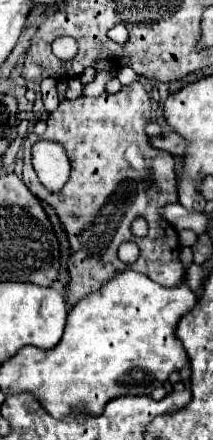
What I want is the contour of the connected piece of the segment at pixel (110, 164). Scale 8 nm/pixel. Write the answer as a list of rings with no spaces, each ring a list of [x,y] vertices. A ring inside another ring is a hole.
[[[139,81],[123,87],[119,93],[115,95],[99,95],[99,97],[85,97],[81,95],[75,101],[63,99],[59,103],[59,107],[49,115],[47,119],[47,131],[43,135],[37,133],[29,133],[25,143],[23,143],[23,183],[27,185],[27,189],[41,201],[47,203],[55,209],[67,237],[69,237],[69,259],[67,259],[67,271],[69,271],[69,289],[67,289],[67,303],[75,305],[83,295],[95,293],[97,289],[101,289],[107,281],[111,281],[115,277],[115,273],[119,271],[139,271],[145,273],[147,277],[151,277],[153,281],[165,285],[165,287],[175,287],[181,285],[185,281],[185,269],[183,263],[179,259],[181,253],[181,245],[179,245],[179,235],[175,231],[173,225],[169,225],[163,215],[159,213],[159,209],[167,203],[175,203],[177,201],[177,179],[175,179],[175,161],[173,155],[153,149],[149,145],[149,137],[143,131],[145,125],[151,121],[151,101],[149,101],[149,93],[143,89],[143,85]],[[37,139],[45,139],[45,141],[55,141],[59,145],[63,145],[69,161],[71,161],[71,177],[65,183],[65,187],[57,193],[47,191],[33,167],[31,167],[31,147]],[[149,171],[155,175],[155,183],[151,187],[147,187],[143,183],[143,179],[149,175]],[[135,217],[145,217],[149,223],[149,237],[145,239],[137,239],[131,235],[131,221]],[[125,241],[133,241],[139,245],[141,255],[133,265],[121,263],[117,257],[117,247]]]

